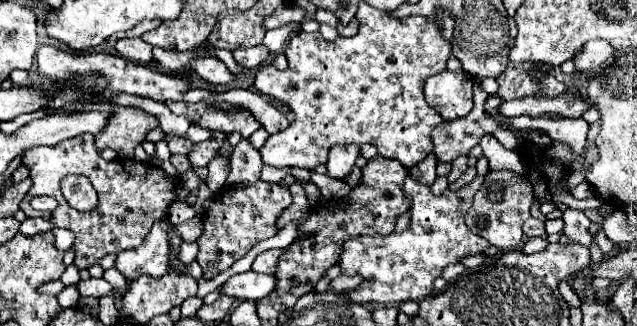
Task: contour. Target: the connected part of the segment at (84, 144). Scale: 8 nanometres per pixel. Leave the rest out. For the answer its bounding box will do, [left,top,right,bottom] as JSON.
[21,134,185,274]

